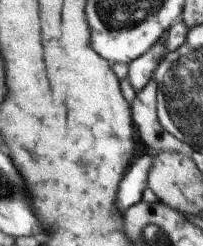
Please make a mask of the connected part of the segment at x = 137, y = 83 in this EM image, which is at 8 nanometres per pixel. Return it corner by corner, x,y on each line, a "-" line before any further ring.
158,37
148,51
128,64
126,77
136,92
140,91
151,78
152,71
160,61
160,57
164,55
164,49
166,49
166,39
163,41
161,37

